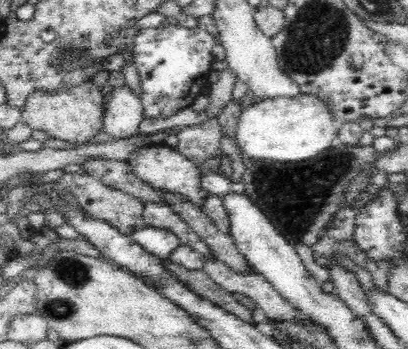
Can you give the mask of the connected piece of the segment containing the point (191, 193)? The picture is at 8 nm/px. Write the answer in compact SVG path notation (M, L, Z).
M164 144L141 147L137 151L131 152L131 155L127 157L127 163L131 166L131 171L136 178L161 192L171 192L185 197L187 201L200 207L209 197L208 192L202 189L201 172L177 147L169 147Z

